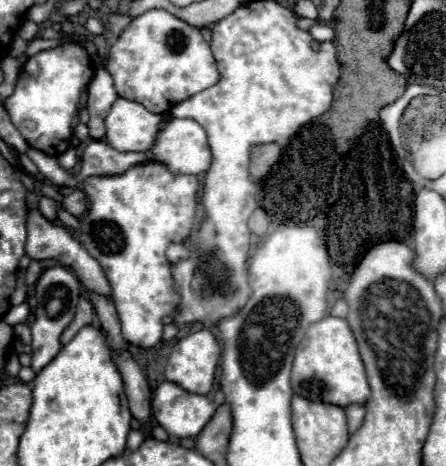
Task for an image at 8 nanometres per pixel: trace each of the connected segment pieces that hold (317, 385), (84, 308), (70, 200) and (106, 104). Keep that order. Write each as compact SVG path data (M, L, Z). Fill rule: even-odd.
M326 316L308 328L304 340L296 348L292 364L292 390L296 396L304 396L314 402L336 404L342 408L348 404L366 404L370 386L360 360L358 344L346 320Z
M80 298L80 304L78 304L78 312L72 320L72 324L64 330L62 334L62 344L66 344L68 340L72 340L72 336L76 336L76 332L86 326L86 324L92 324L94 322L94 306L88 298Z
M46 186L46 188L42 190L42 194L46 194L46 196L54 198L58 204L62 204L62 206L64 206L64 210L66 210L66 212L70 212L70 214L72 214L72 216L76 216L76 218L80 218L80 216L86 212L86 208L88 208L88 200L86 200L86 196L84 196L84 192L82 192L82 190L74 190L72 194L62 196L62 194L58 194L54 188Z
M96 68L94 78L88 86L88 114L90 114L90 136L96 140L104 138L104 118L110 110L110 106L116 102L118 94L112 86L112 78L108 76L108 72L104 68Z

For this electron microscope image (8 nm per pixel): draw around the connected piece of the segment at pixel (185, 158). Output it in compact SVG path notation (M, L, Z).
M170 118L168 124L160 130L158 142L152 148L152 154L156 160L168 164L168 170L176 176L178 174L202 174L208 170L208 164L212 160L204 128L196 120L190 120L190 118Z

